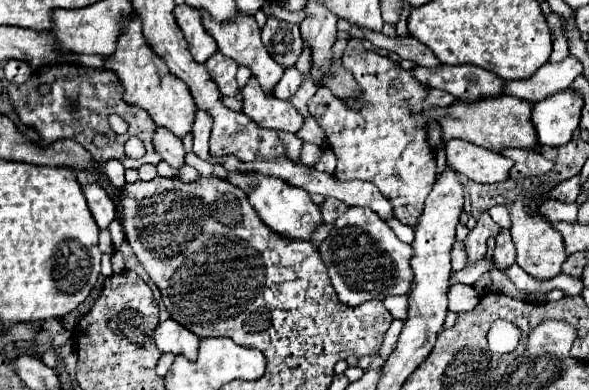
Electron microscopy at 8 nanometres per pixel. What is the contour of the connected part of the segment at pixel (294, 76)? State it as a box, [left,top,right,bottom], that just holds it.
[274,67,306,99]

